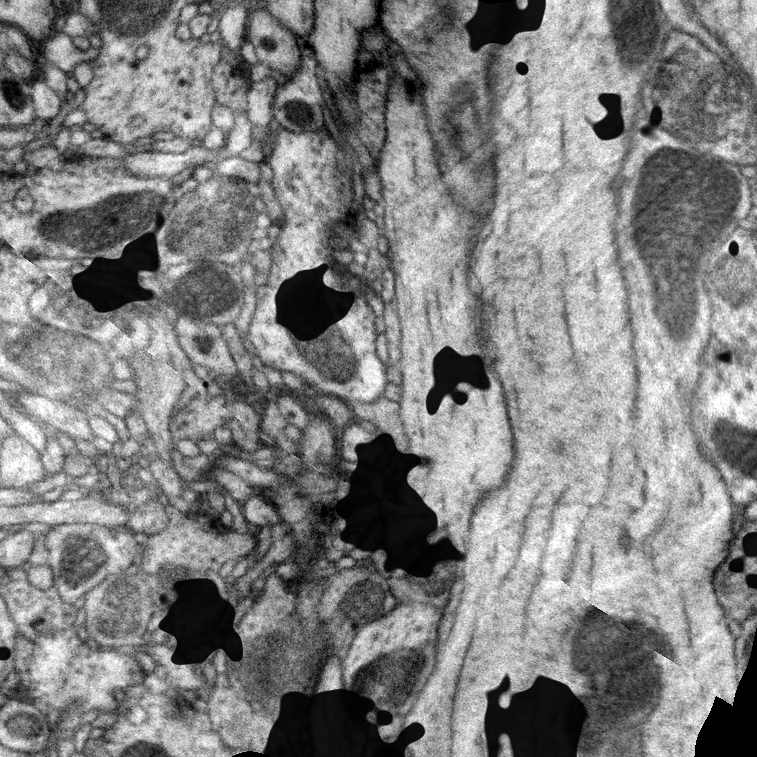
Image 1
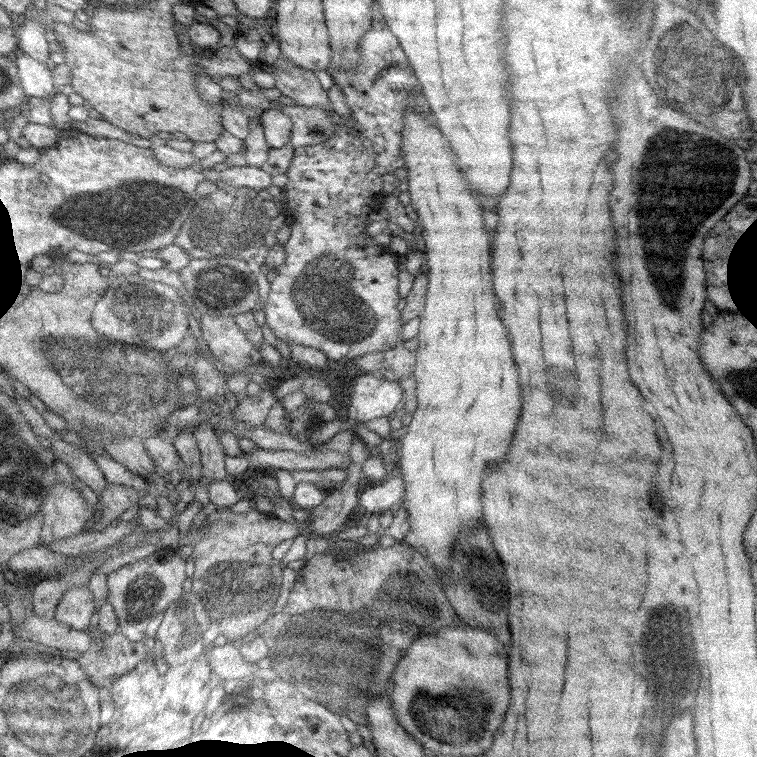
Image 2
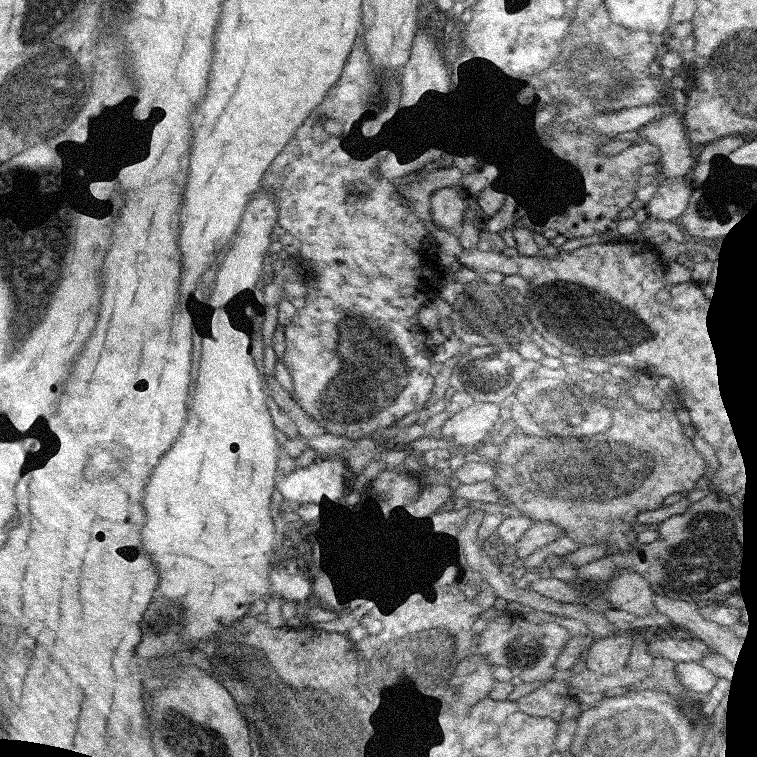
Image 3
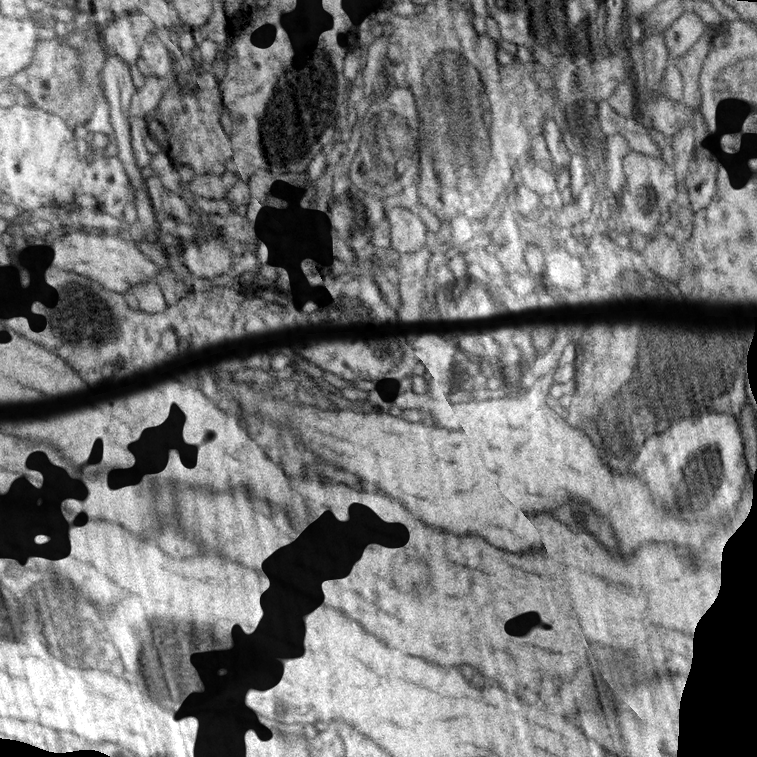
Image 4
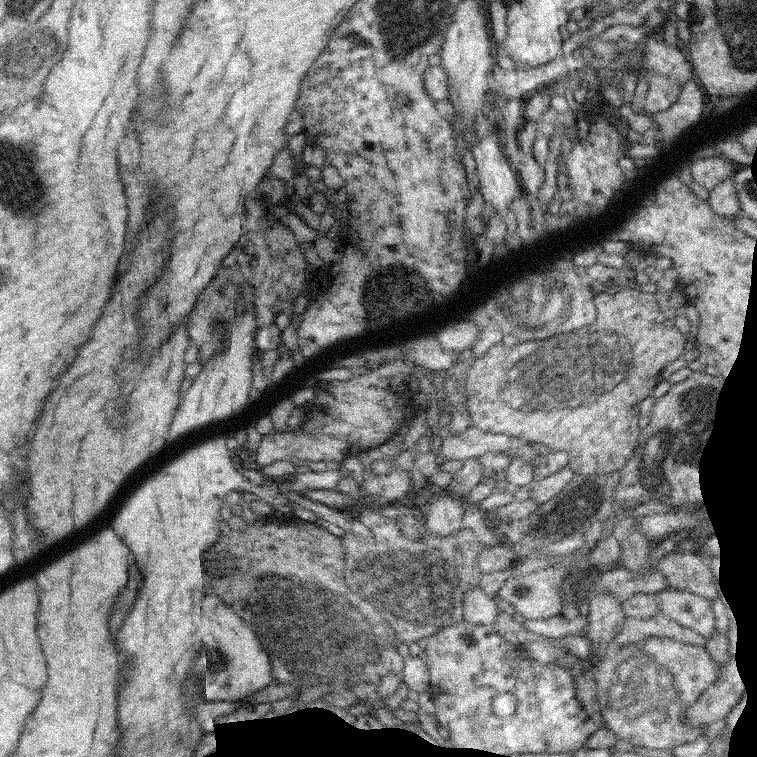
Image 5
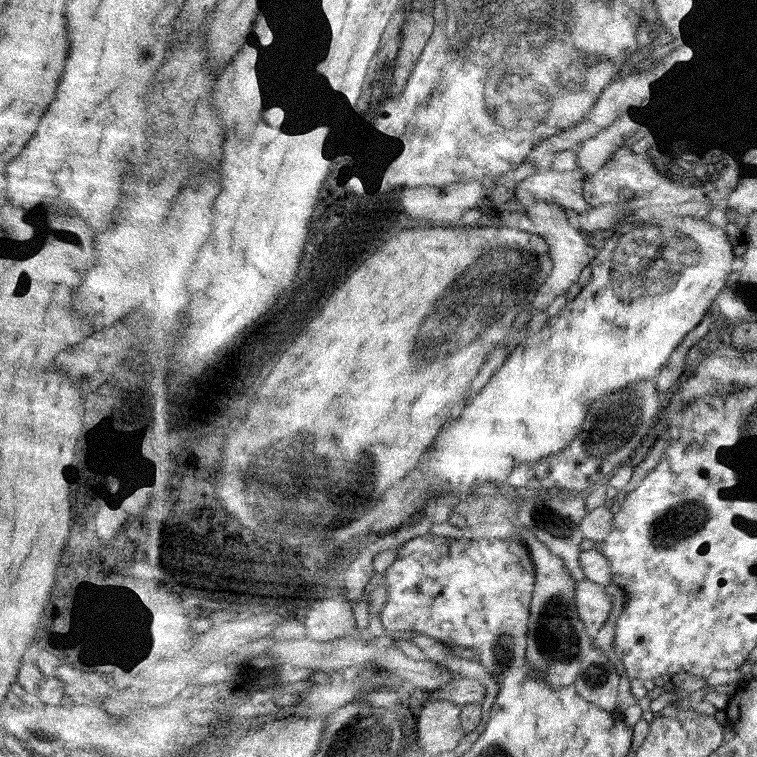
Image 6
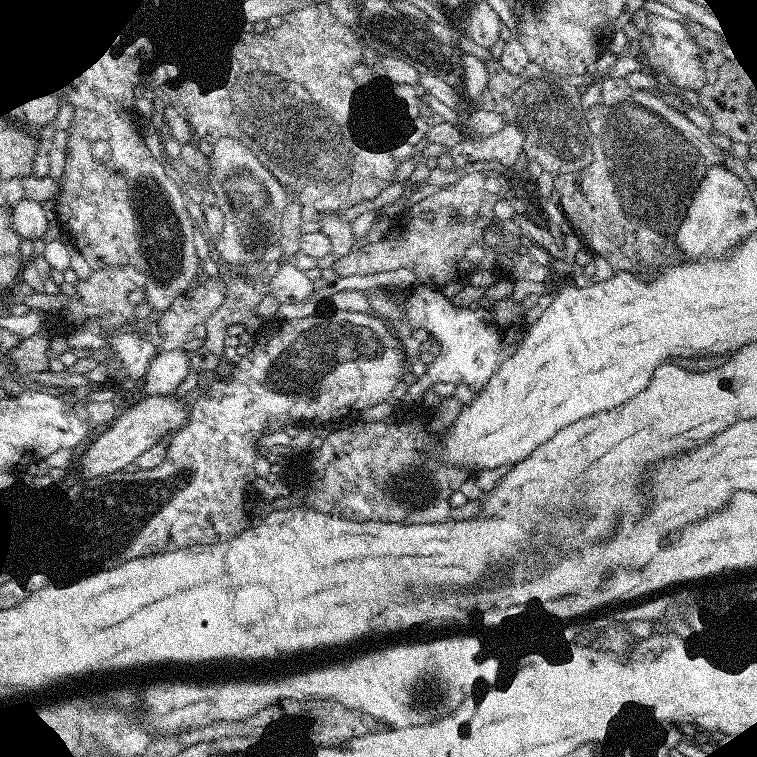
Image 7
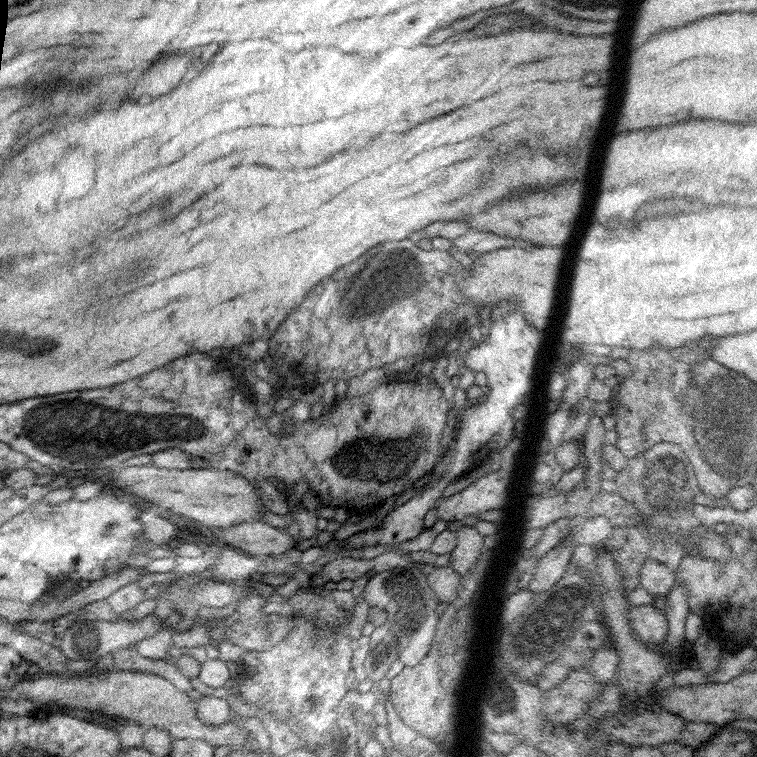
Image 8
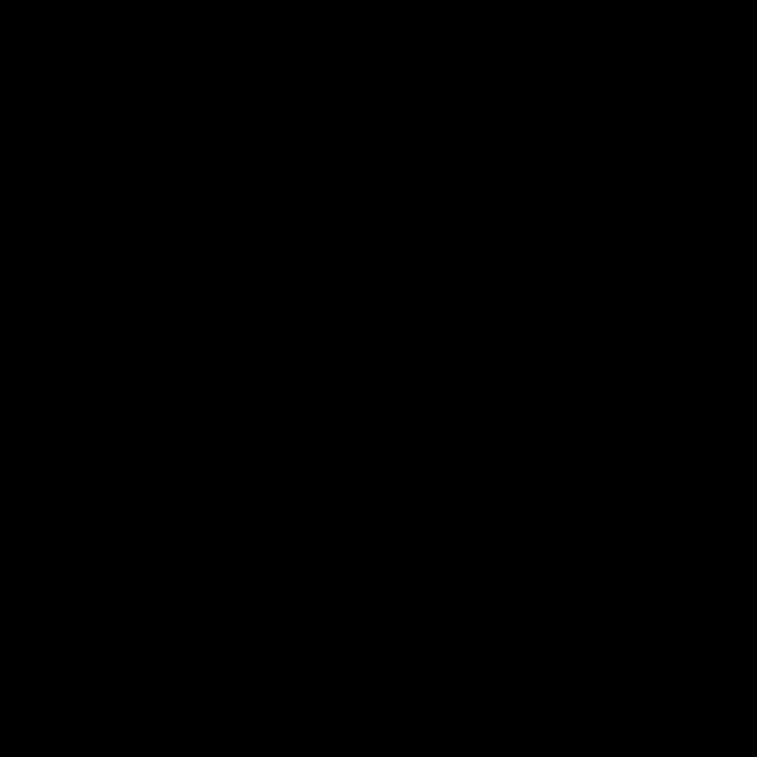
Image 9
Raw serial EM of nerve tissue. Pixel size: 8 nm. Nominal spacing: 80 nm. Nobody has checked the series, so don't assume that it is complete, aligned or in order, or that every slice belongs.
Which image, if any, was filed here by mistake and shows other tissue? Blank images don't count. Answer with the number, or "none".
6

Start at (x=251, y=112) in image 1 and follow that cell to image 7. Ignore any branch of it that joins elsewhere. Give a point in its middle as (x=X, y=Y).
(x=166, y=371)

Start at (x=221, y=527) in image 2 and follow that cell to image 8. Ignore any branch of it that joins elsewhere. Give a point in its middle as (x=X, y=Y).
(x=660, y=487)

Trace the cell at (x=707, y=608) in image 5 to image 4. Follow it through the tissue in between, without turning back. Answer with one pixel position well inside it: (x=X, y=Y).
(x=680, y=37)

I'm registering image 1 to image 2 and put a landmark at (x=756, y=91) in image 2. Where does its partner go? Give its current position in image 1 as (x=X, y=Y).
(x=755, y=115)

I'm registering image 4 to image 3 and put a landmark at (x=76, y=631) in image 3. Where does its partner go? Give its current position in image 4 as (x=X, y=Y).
(x=588, y=599)

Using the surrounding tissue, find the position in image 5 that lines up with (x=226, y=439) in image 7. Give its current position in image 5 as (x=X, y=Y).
(x=389, y=167)

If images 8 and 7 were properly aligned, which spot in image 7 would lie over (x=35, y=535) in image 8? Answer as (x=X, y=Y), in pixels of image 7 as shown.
(x=7, y=447)

